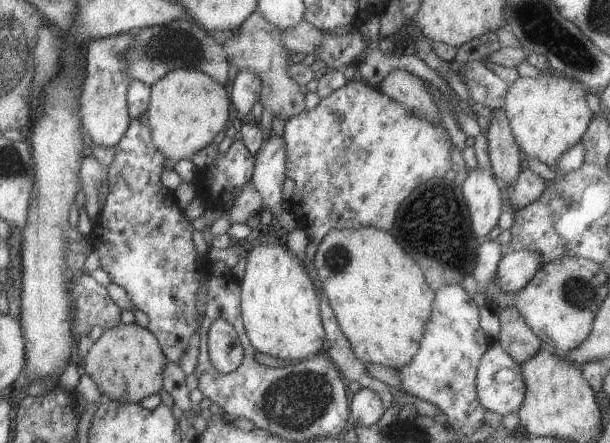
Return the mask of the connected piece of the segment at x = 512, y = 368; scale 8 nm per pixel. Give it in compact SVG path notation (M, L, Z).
M499 342L490 344L488 350L482 355L478 365L476 382L480 402L486 411L506 416L520 410L526 394L521 366L505 351L505 348L502 348Z

